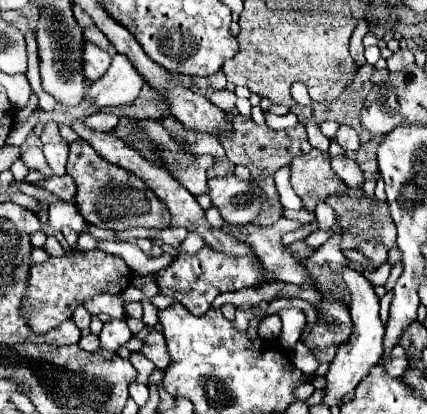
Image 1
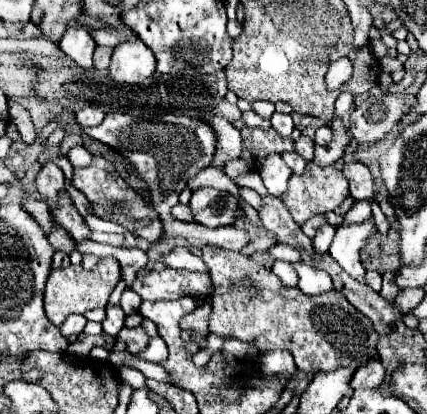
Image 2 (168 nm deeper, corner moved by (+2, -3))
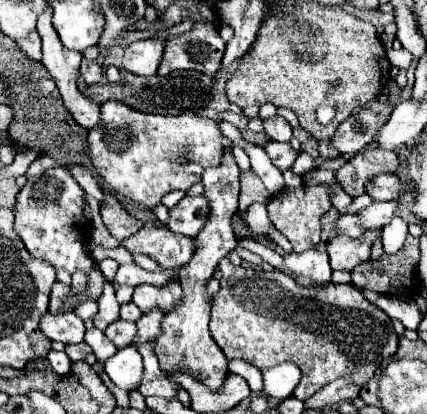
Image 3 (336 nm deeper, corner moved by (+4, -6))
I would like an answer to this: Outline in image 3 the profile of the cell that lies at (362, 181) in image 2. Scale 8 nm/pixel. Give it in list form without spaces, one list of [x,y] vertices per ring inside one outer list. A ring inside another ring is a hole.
[[[379,174],[373,178],[369,186],[365,186],[365,194],[369,194],[373,200],[397,200],[403,194],[403,184],[395,174]]]

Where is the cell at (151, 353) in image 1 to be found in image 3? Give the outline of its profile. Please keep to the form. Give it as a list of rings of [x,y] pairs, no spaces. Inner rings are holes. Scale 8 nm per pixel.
[[[117,320],[113,322],[107,330],[105,336],[117,346],[117,348],[125,348],[133,344],[133,338],[137,336],[137,326],[133,322],[125,322],[125,320]]]

